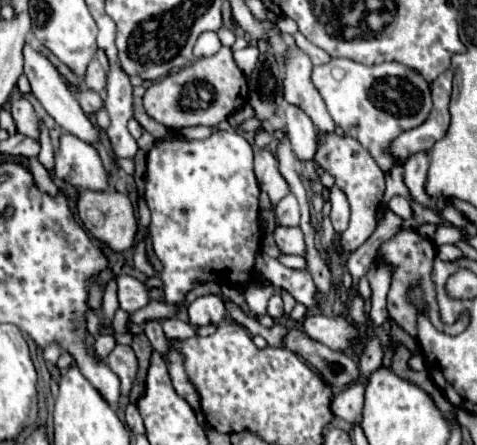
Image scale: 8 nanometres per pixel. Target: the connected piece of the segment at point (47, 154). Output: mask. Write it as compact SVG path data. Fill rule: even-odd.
M39 120L39 142L41 142L41 154L39 154L39 162L47 168L47 170L53 170L53 146L51 146L51 140L49 140L49 132L47 132L47 126L43 120Z

